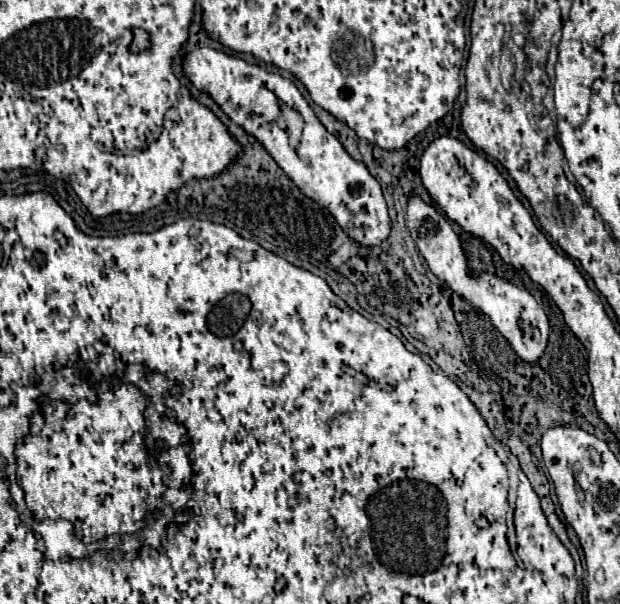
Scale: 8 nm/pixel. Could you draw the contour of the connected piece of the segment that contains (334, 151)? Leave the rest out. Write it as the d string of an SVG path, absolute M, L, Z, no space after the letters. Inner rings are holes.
M210 47L186 53L182 65L184 75L190 79L190 83L198 91L208 93L232 123L242 127L248 135L256 137L270 153L270 157L278 163L278 167L296 183L296 187L300 187L304 195L326 207L354 241L362 245L378 245L388 237L390 217L380 183L362 163L354 161L344 151L342 143L334 135L324 129L324 125L316 119L310 105L292 81L284 79L282 75L268 73L258 65L250 65L240 57L232 57ZM280 103L292 107L304 119L302 137L296 145L290 143L290 137L286 133Z

